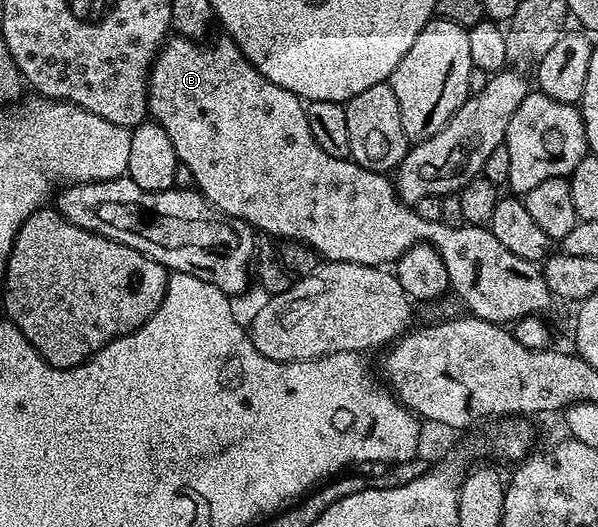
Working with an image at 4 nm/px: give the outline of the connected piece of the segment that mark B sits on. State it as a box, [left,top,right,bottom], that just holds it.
[147,35,553,327]

